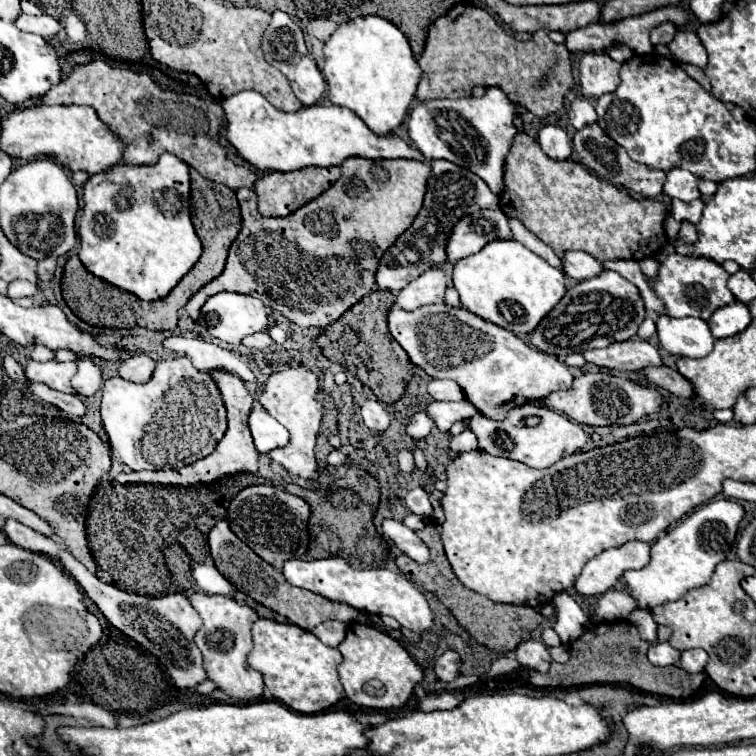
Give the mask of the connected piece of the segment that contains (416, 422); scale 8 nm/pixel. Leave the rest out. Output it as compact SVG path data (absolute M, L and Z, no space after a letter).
M422 410L422 412L418 412L418 414L414 414L410 418L410 422L408 422L408 434L414 440L424 440L430 434L432 426L434 426L434 420Z

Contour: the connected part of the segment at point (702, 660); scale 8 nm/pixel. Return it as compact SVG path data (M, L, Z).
M684 650L680 658L680 666L690 674L704 672L706 662L708 662L708 654L704 650Z

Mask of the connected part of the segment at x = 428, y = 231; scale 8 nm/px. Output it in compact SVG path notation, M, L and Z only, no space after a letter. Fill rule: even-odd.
M432 160L432 174L428 180L428 192L424 198L424 206L418 212L414 226L410 226L380 258L380 266L376 270L376 290L402 290L410 280L420 276L432 266L440 266L446 262L446 240L452 232L452 226L466 214L476 210L496 210L498 196L488 188L488 184L476 176L474 172L460 168L448 160Z

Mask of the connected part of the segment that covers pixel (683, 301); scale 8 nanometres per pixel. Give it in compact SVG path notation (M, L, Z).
M668 254L668 258L662 262L660 278L658 280L648 280L648 284L664 300L668 316L672 316L672 318L696 316L696 318L708 320L714 314L714 310L736 302L734 294L726 286L728 278L730 278L730 274L720 264L716 264L712 260Z

